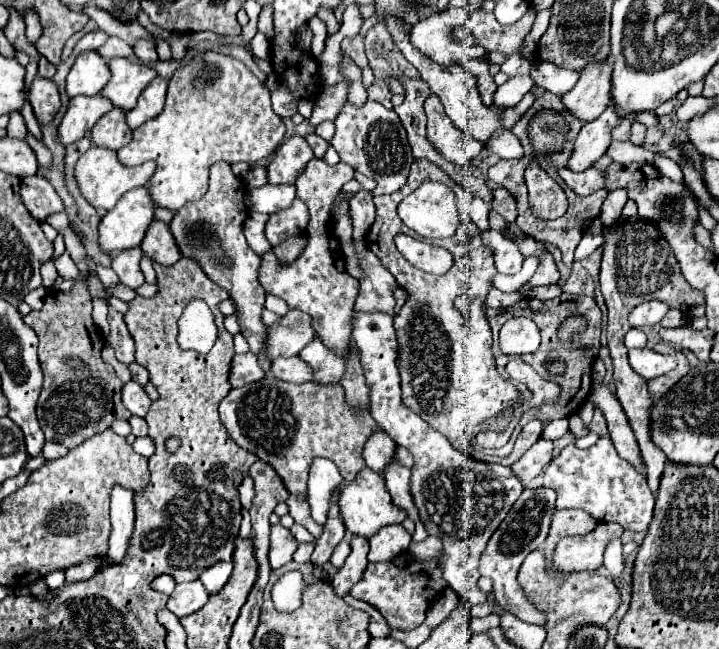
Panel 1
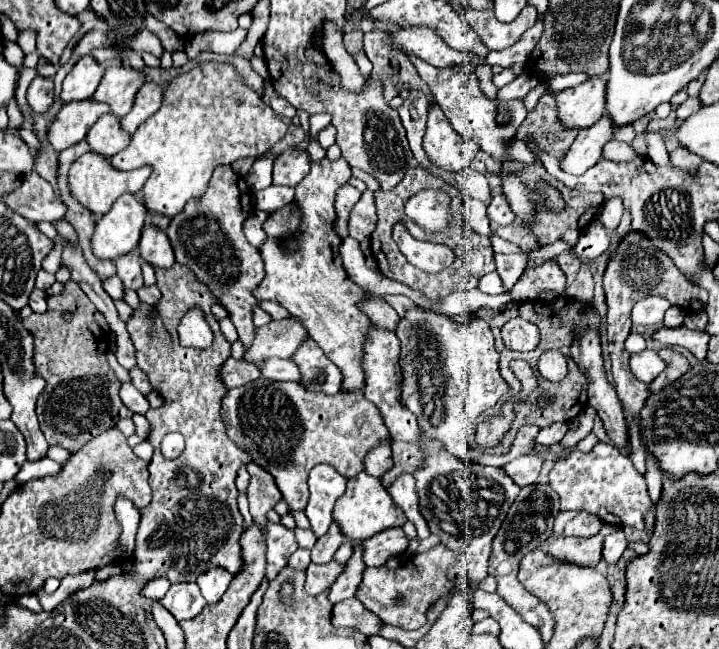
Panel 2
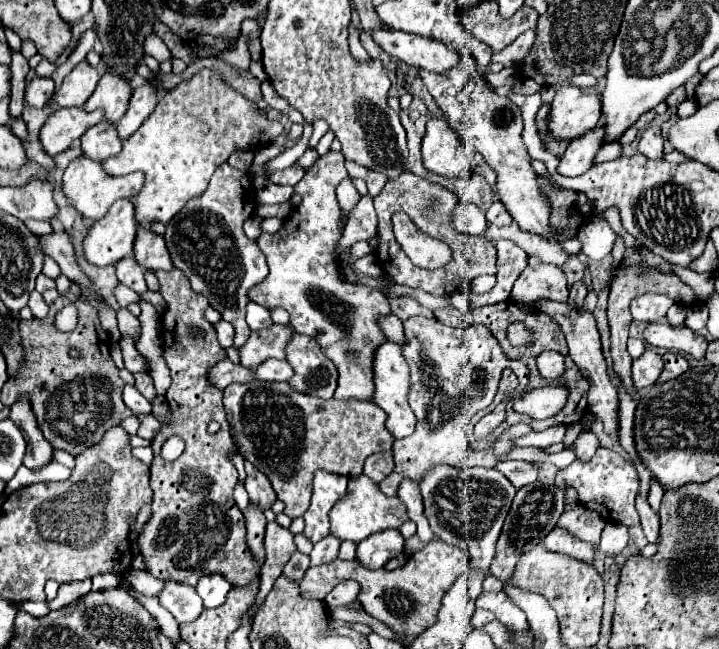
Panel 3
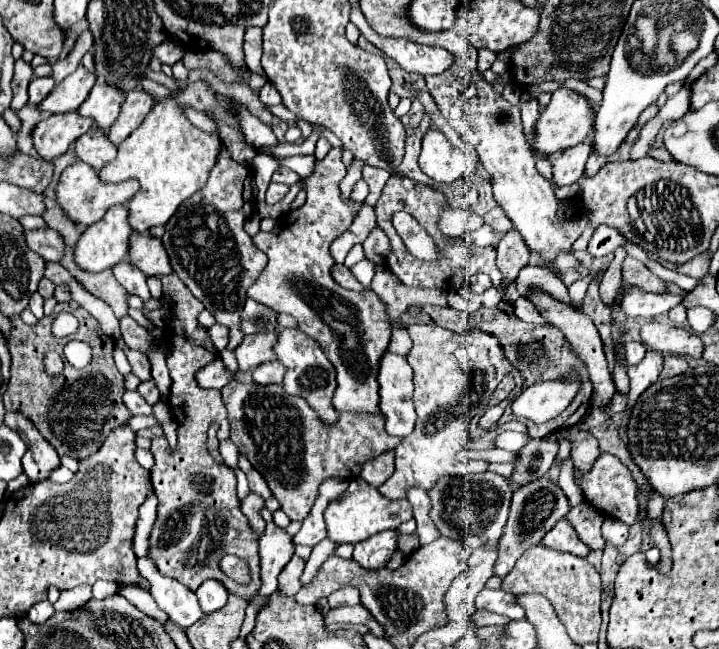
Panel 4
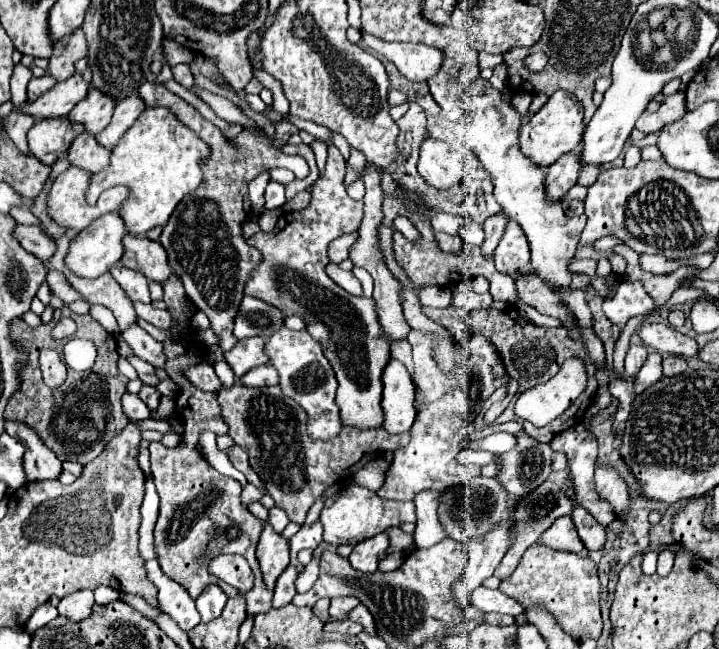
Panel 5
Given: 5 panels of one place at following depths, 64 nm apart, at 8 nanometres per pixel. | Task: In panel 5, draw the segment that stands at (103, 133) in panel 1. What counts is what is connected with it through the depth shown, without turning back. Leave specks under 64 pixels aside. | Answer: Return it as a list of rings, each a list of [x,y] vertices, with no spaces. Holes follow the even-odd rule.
[[[80,134],[76,136],[76,140],[72,142],[72,146],[68,148],[66,154],[68,162],[76,168],[82,168],[90,174],[100,172],[102,168],[108,166],[110,162],[110,150],[102,148],[94,136],[90,134]]]

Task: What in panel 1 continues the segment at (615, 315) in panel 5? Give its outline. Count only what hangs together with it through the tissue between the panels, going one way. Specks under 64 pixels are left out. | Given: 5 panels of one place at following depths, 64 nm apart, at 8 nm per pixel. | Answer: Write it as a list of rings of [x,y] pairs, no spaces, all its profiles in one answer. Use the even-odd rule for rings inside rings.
[[[648,300],[644,304],[638,304],[630,314],[630,324],[634,328],[646,326],[646,324],[658,324],[662,316],[668,312],[668,306],[660,300]]]

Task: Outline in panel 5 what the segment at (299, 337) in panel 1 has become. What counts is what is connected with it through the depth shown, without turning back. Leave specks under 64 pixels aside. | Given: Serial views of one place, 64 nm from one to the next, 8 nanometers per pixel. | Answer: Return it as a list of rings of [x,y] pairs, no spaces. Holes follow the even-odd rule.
[[[258,336],[244,338],[244,340],[238,340],[236,346],[224,354],[224,360],[230,364],[236,378],[244,376],[250,368],[266,364],[268,358],[262,352],[262,346],[264,346],[264,338],[258,338]]]

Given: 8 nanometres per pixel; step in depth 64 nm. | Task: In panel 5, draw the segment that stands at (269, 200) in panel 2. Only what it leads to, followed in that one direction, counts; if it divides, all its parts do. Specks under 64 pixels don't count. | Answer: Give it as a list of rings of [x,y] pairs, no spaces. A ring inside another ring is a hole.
[[[268,182],[266,186],[266,192],[264,192],[264,208],[266,210],[276,210],[276,208],[282,208],[284,202],[286,202],[286,196],[284,196],[284,184],[278,184],[278,182]]]

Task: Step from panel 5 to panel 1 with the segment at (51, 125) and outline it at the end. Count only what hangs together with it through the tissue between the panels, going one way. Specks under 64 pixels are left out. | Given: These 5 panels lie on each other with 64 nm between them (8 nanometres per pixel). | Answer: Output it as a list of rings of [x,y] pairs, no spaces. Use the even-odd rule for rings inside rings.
[[[76,96],[70,100],[68,110],[58,126],[58,142],[68,146],[84,138],[92,126],[112,108],[112,102],[102,96]]]

